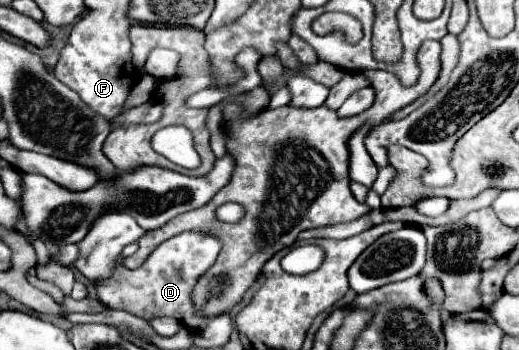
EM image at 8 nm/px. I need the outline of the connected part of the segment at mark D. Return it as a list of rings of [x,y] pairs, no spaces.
[[[184,232],[184,234],[178,234],[178,236],[162,242],[148,256],[148,260],[136,270],[124,268],[122,258],[118,258],[118,268],[116,268],[114,276],[108,280],[100,280],[94,286],[98,290],[100,300],[108,308],[126,310],[144,320],[170,316],[170,318],[176,318],[178,322],[182,322],[186,328],[192,328],[194,332],[198,332],[206,326],[206,320],[200,318],[194,310],[192,290],[198,282],[196,278],[200,278],[200,274],[204,274],[212,266],[218,252],[220,252],[220,242],[216,242],[216,238],[212,238],[210,234]]]

